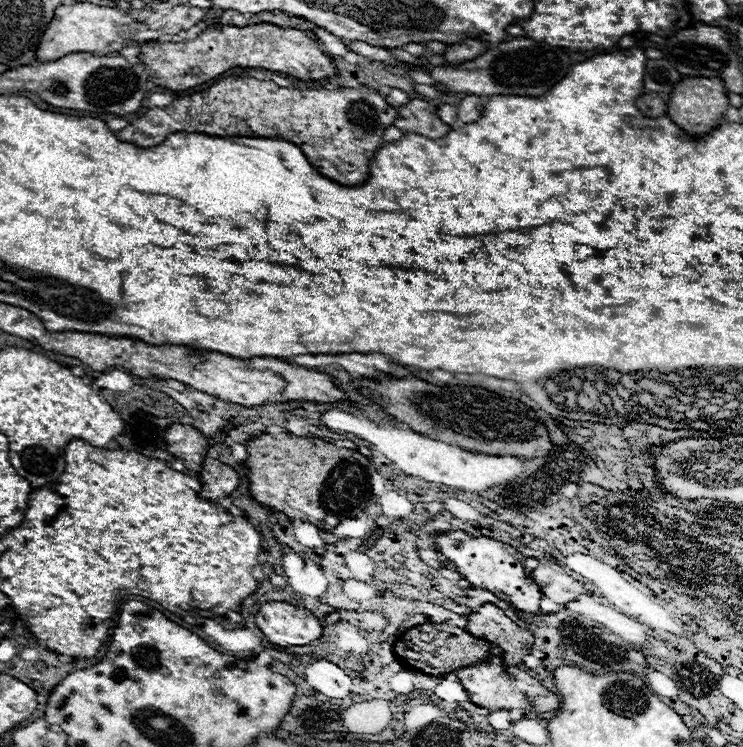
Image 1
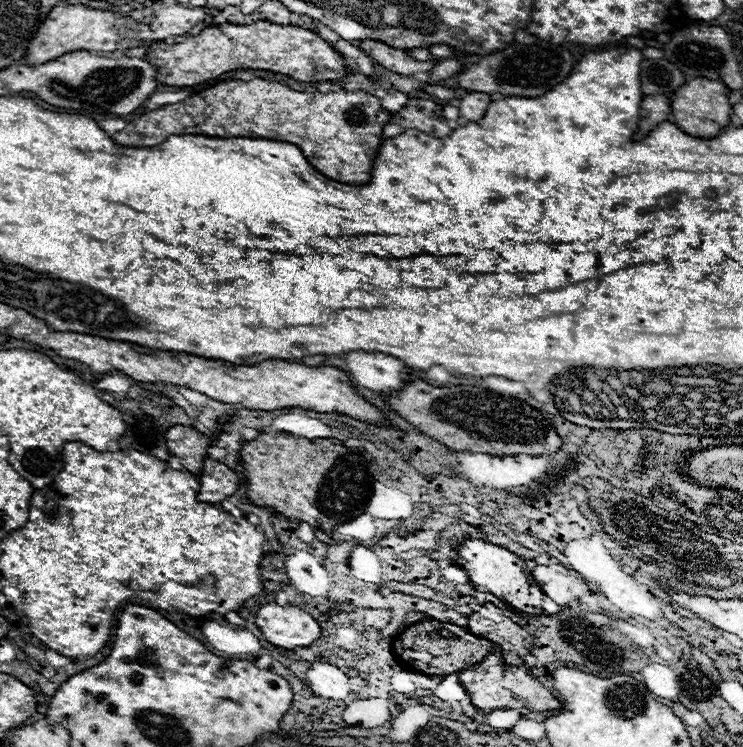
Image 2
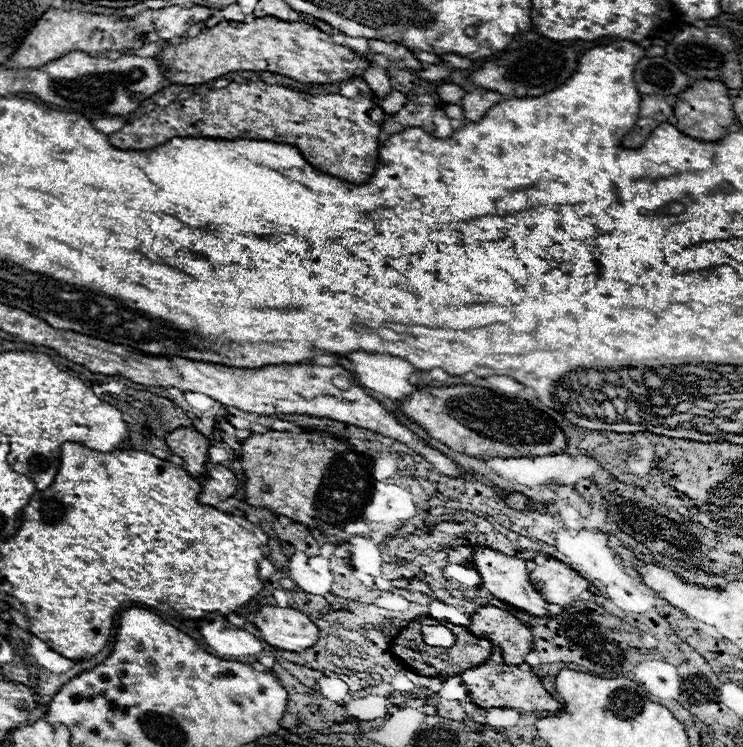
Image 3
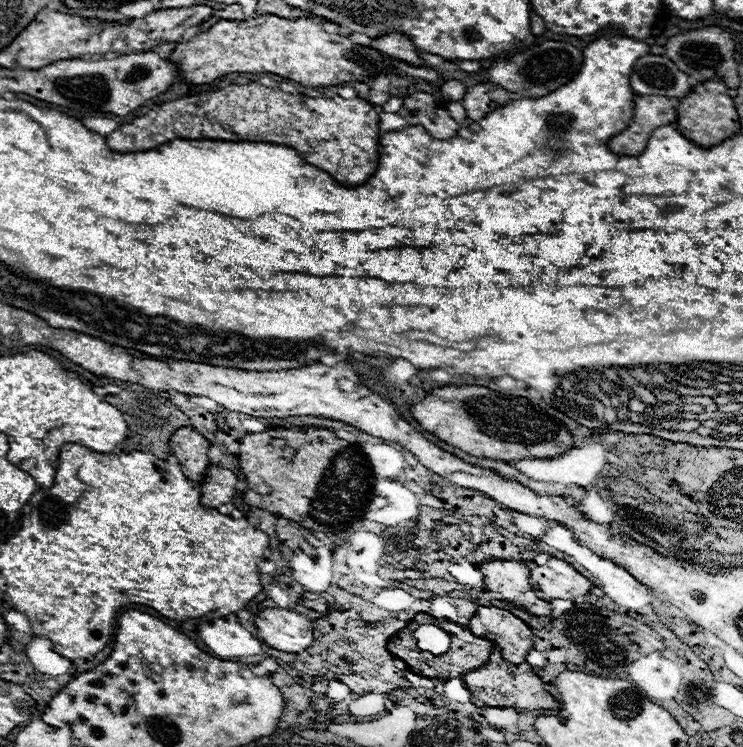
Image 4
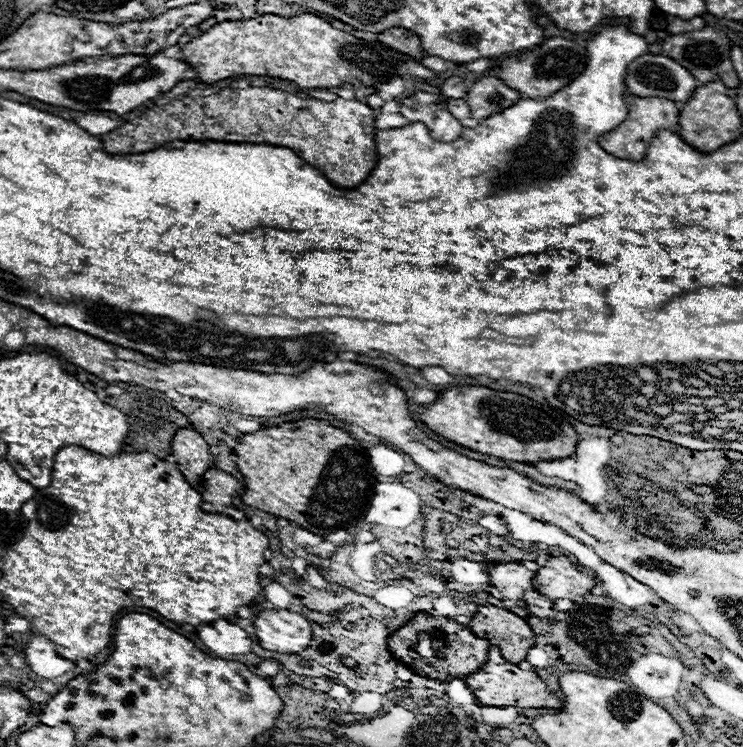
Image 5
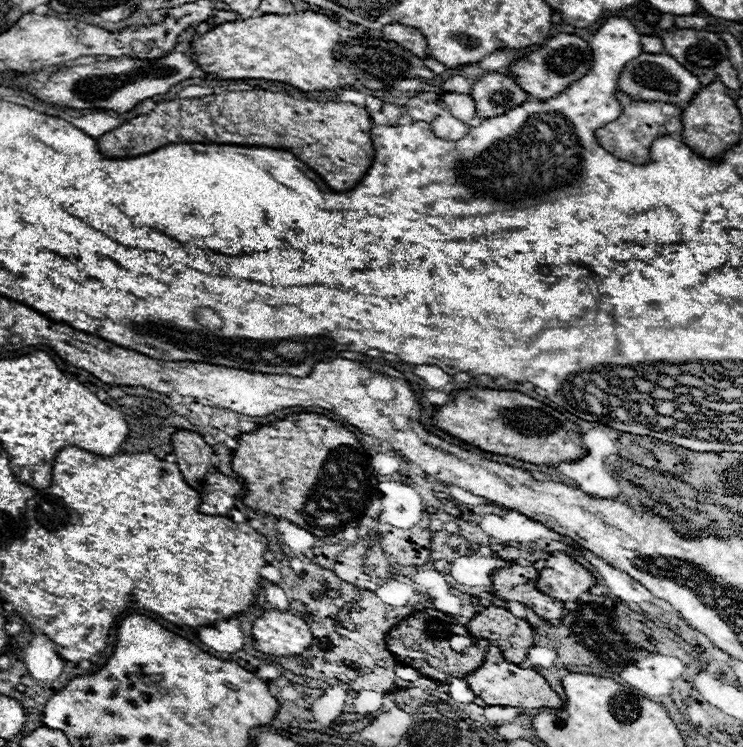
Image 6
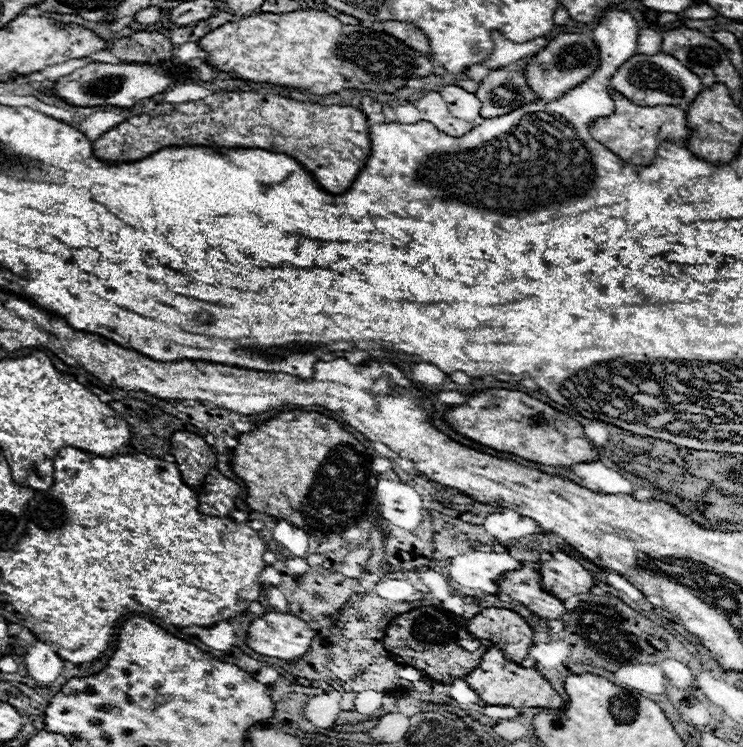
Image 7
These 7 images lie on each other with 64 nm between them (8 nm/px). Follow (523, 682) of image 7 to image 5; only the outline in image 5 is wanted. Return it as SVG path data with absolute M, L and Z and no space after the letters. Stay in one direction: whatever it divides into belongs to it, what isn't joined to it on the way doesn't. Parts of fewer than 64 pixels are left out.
M496 646L488 652L488 662L476 672L464 676L464 682L474 692L476 700L482 706L516 706L516 708L562 708L562 702L550 694L542 678L534 670L522 670L516 664L510 664L502 658Z

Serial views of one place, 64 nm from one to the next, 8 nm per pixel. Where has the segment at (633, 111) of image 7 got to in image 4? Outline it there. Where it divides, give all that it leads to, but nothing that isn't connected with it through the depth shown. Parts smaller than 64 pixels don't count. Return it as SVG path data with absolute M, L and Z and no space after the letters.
M636 96L634 106L636 110L630 128L610 140L610 150L616 154L638 156L656 128L676 124L676 108L670 98Z

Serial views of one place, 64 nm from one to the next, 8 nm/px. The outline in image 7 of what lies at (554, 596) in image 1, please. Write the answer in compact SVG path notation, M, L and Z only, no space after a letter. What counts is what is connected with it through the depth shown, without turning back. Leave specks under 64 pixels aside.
M554 552L548 562L542 562L540 574L542 588L548 594L558 596L558 600L584 594L594 586L594 576L564 552Z

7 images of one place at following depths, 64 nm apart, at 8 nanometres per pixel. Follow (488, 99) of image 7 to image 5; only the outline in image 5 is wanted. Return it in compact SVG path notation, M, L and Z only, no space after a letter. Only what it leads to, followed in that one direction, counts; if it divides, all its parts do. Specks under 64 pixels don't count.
M488 76L488 78L480 78L466 94L466 102L470 106L470 116L474 120L480 118L488 118L508 106L512 106L516 100L520 100L522 96L508 88L502 80Z

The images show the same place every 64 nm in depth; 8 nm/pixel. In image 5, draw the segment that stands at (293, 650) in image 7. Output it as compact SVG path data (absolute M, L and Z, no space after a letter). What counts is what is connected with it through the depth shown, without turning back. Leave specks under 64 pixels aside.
M264 610L254 620L256 636L262 648L282 654L296 654L310 646L310 622L290 610Z

